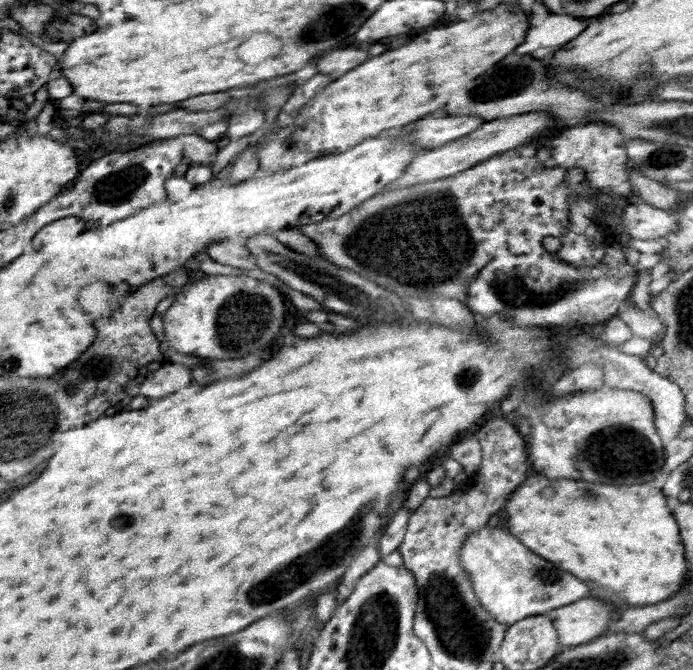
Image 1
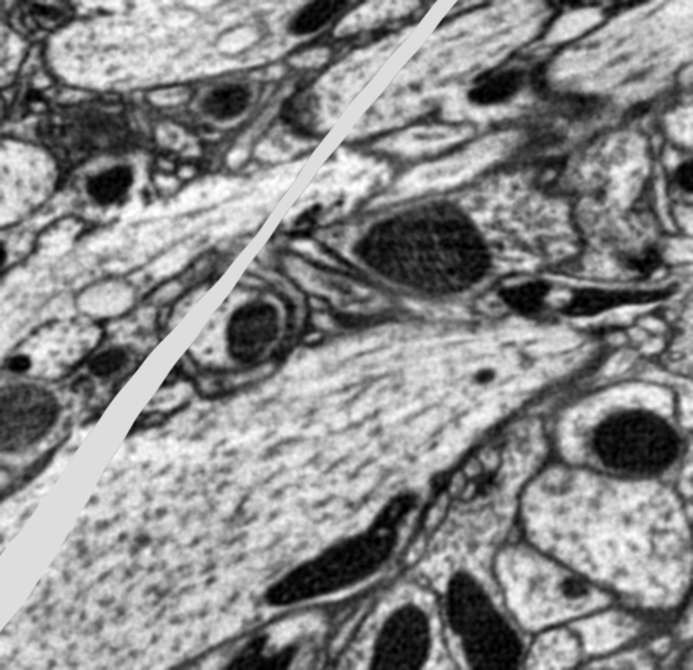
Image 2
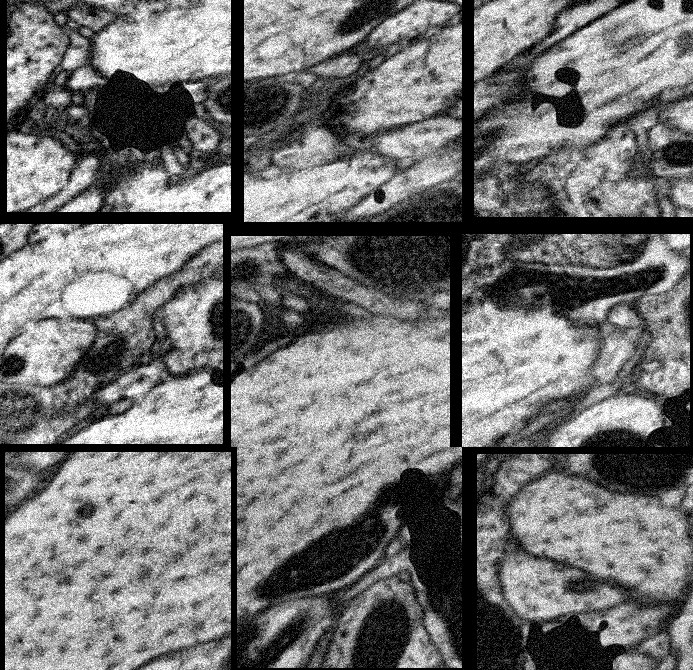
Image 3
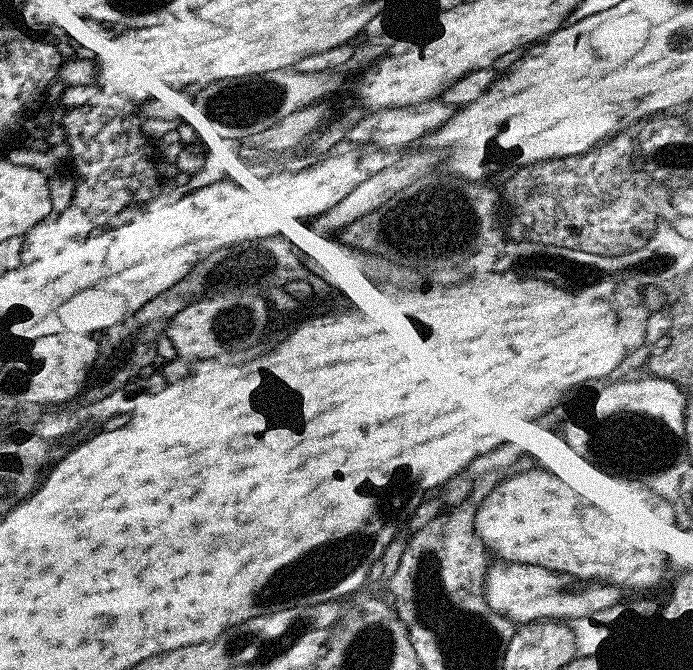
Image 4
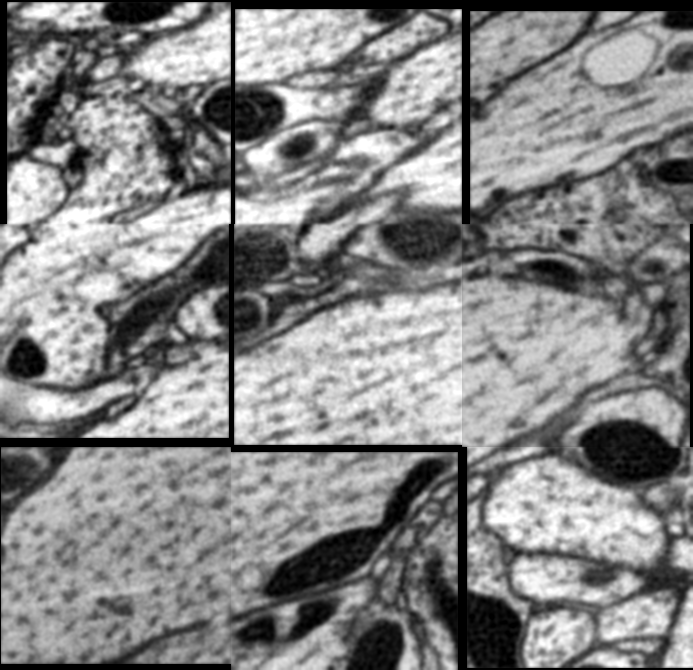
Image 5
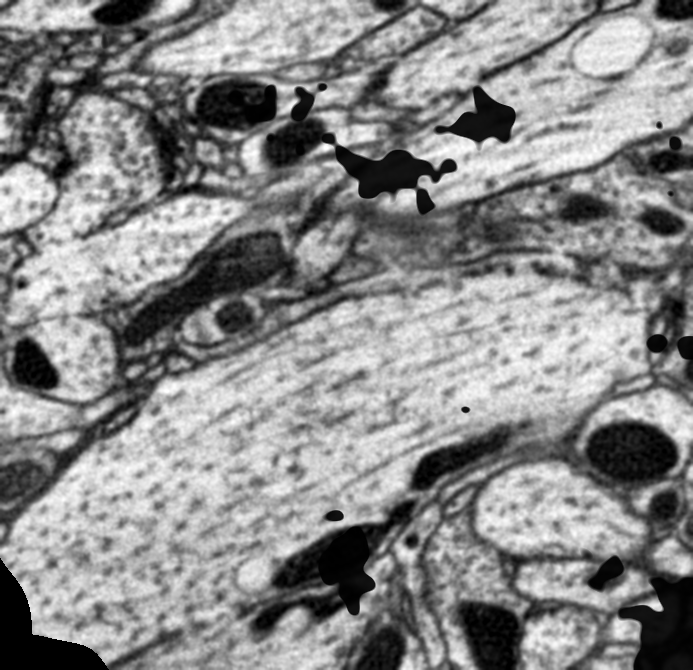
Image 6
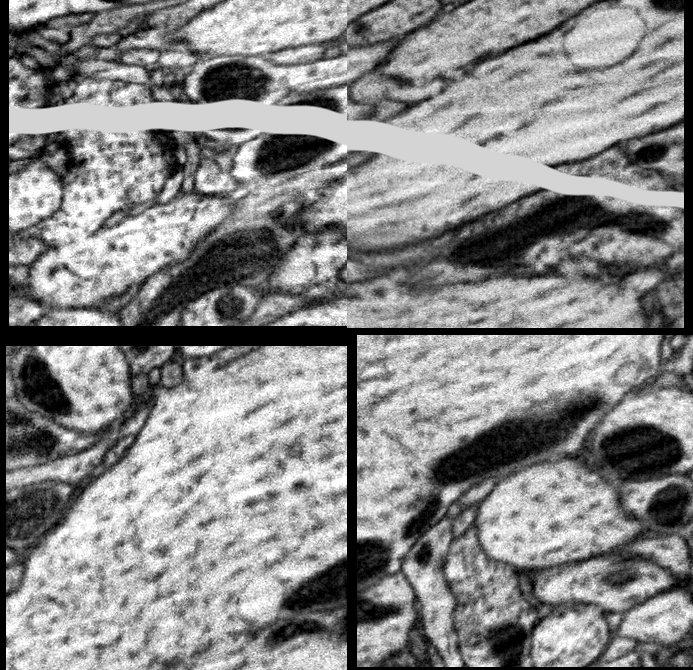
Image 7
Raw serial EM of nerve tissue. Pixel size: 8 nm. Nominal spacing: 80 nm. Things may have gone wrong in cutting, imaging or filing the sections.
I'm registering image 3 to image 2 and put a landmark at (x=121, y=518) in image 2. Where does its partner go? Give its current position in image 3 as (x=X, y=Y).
(x=105, y=504)

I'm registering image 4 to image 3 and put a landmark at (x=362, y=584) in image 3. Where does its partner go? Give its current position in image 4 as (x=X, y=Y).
(x=346, y=599)

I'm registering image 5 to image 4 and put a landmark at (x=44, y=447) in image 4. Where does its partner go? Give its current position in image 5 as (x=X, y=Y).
(x=50, y=429)

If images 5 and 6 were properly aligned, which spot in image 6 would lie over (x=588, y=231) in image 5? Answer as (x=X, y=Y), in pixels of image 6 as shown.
(x=592, y=231)

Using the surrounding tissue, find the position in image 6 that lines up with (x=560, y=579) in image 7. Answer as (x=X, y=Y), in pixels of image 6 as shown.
(x=552, y=575)

